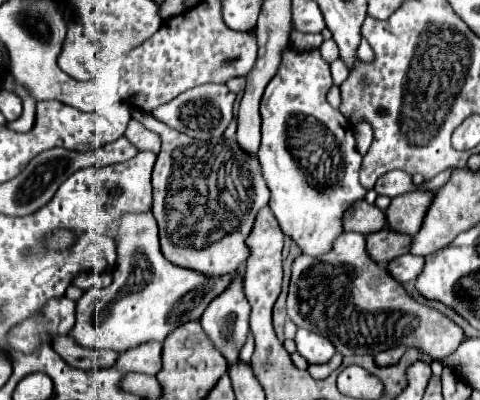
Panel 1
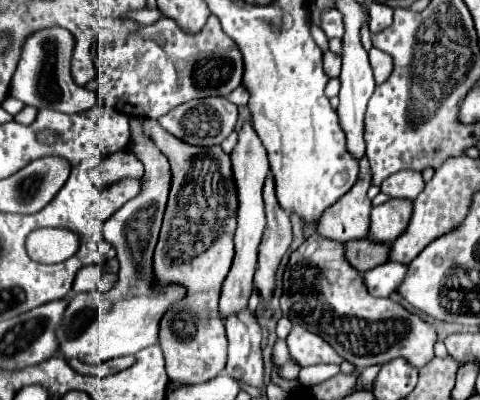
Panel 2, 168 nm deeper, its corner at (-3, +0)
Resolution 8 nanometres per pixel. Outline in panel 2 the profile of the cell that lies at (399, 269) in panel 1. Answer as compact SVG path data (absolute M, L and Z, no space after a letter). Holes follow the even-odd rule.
M387 261L383 265L377 265L371 271L363 273L365 285L371 295L375 297L389 297L397 287L401 285L401 279L405 279L407 265L397 263L397 261Z

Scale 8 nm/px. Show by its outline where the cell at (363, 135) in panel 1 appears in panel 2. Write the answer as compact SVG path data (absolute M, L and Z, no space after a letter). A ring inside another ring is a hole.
M363 157L359 165L361 173L353 189L343 195L333 207L329 207L329 211L325 211L319 219L319 235L333 241L353 241L365 239L369 235L369 215L373 205L367 197L367 189L371 187L371 171L367 157Z

